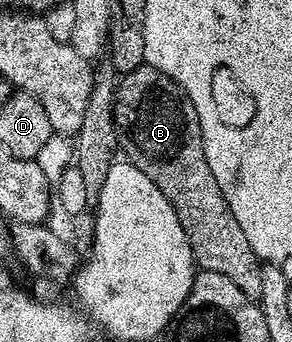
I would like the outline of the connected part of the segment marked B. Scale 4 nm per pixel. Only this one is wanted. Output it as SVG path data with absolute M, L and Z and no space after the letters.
M149 65L125 72L116 88L114 121L121 154L168 197L188 237L195 264L203 271L224 273L232 285L258 301L264 288L264 263L252 253L244 229L232 217L232 209L228 209L212 169L208 169L200 121L192 101L172 77Z

